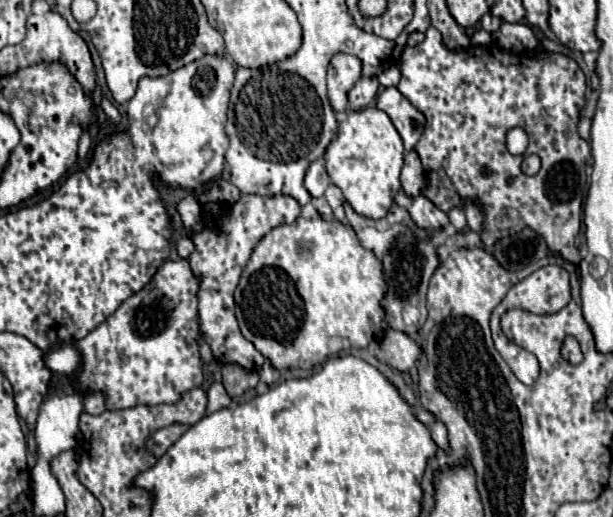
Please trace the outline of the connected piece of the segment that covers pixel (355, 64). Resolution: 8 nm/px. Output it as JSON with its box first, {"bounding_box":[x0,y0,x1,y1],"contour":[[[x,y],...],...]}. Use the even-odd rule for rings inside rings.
{"bounding_box":[327,54,361,112],"contour":[[[335,54],[327,70],[327,92],[335,112],[347,110],[347,92],[361,78],[361,60],[351,54]]]}

